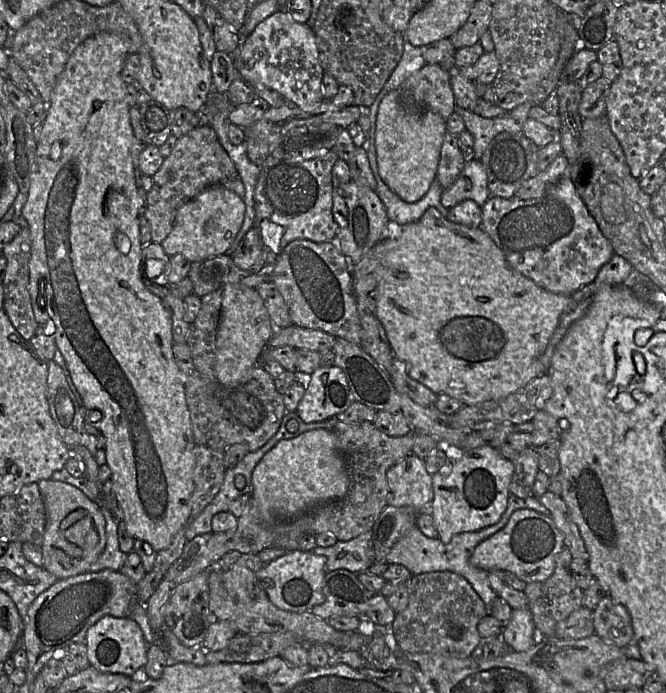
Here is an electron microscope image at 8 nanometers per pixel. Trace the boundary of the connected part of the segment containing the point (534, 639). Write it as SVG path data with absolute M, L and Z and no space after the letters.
M529 608L513 609L502 638L515 652L526 651L538 643L538 634Z

